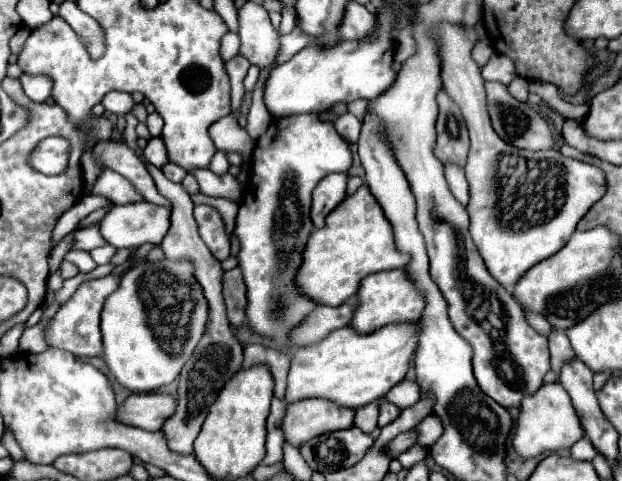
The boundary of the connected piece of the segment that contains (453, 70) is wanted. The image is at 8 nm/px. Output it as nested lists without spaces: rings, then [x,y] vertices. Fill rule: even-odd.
[[[440,24],[440,56],[442,56],[442,82],[448,96],[460,106],[462,116],[468,124],[470,132],[470,154],[466,164],[466,180],[470,186],[470,202],[466,206],[466,212],[470,216],[470,234],[472,240],[484,258],[484,264],[490,272],[490,276],[502,284],[506,290],[512,290],[516,282],[532,268],[534,264],[542,262],[544,258],[550,258],[556,254],[572,236],[576,230],[578,220],[588,212],[592,204],[596,204],[602,194],[606,192],[606,180],[602,170],[596,166],[572,160],[562,156],[556,150],[520,150],[512,148],[510,144],[504,144],[500,136],[496,136],[488,112],[486,112],[486,94],[484,94],[484,80],[480,76],[478,64],[472,60],[470,50],[478,42],[474,28],[460,28],[452,24]]]

